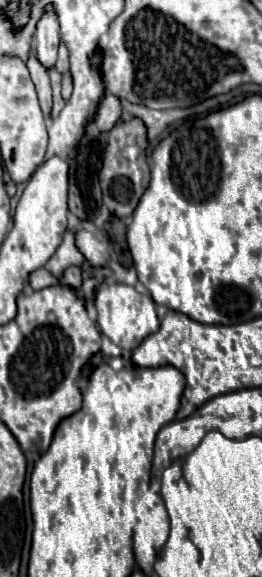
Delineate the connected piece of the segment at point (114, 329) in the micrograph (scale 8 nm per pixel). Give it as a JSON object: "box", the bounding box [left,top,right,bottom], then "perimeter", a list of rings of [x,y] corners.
{"box":[96,283,158,349],"perimeter":[[[102,283],[96,291],[96,309],[98,309],[98,325],[102,335],[106,335],[112,343],[116,343],[122,349],[132,349],[138,345],[144,337],[154,333],[158,329],[158,317],[156,317],[156,303],[150,295],[138,293],[134,287],[126,283]]]}

